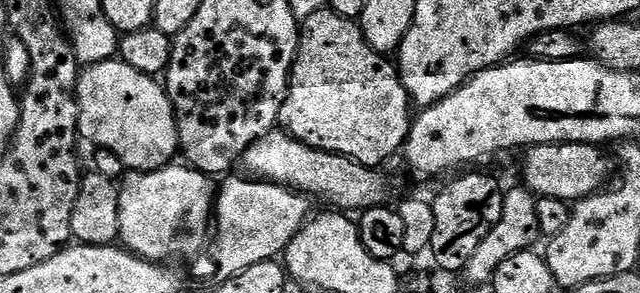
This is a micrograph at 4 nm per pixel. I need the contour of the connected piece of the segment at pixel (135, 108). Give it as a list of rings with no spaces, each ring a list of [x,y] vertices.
[[[115,57],[112,59],[106,59],[102,63],[89,64],[79,74],[78,77],[78,133],[83,140],[86,139],[90,143],[94,143],[95,148],[102,148],[104,150],[111,150],[112,153],[116,153],[117,157],[120,157],[120,161],[126,169],[130,171],[159,171],[162,167],[167,166],[171,162],[170,159],[175,154],[179,154],[180,148],[178,146],[178,118],[174,115],[174,106],[170,100],[170,94],[165,89],[165,86],[155,76],[145,75],[140,73],[140,69],[132,69],[132,65],[123,63],[121,58]]]

